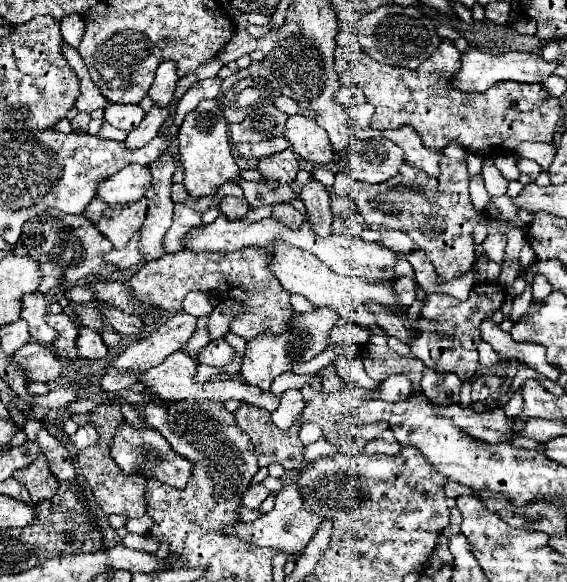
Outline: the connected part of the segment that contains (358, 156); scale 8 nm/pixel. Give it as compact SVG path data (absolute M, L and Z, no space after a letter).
M388 138L354 140L346 148L344 172L366 184L378 184L394 178L404 164L404 152Z

